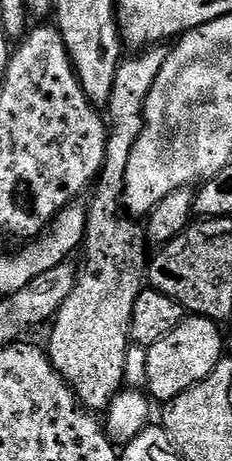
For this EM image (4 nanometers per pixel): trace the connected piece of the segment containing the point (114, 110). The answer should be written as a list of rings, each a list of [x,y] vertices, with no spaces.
[[[146,48],[139,58],[127,57],[116,72],[116,80],[112,88],[112,96],[108,103],[108,133],[106,135],[106,160],[102,165],[102,173],[96,180],[94,199],[88,202],[86,212],[86,241],[84,254],[86,259],[80,262],[78,283],[72,288],[72,296],[64,300],[64,304],[52,319],[50,330],[50,346],[48,353],[50,362],[60,376],[74,390],[74,395],[92,412],[105,412],[110,409],[112,400],[123,389],[125,383],[125,354],[132,345],[132,327],[136,300],[144,288],[148,278],[148,239],[145,229],[137,226],[135,219],[124,215],[122,193],[126,187],[128,172],[128,156],[132,156],[132,148],[142,134],[144,124],[144,104],[148,100],[148,92],[152,92],[152,84],[156,84],[156,76],[160,76],[160,68],[164,68],[167,51],[162,48]]]

